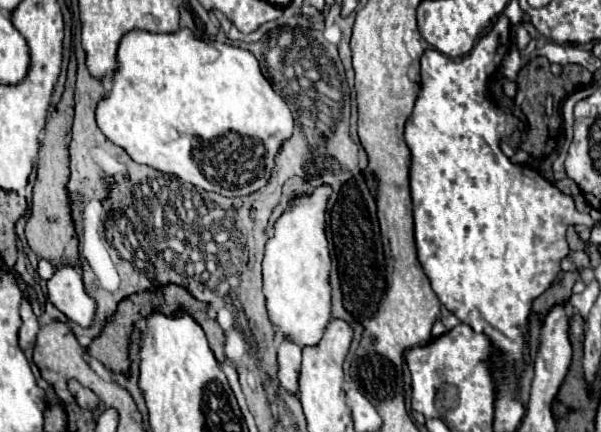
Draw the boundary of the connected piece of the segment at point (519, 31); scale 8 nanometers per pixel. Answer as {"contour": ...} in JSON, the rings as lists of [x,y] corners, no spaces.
{"contour":[[[517,24],[517,28],[515,28],[515,38],[513,38],[513,44],[517,46],[517,50],[523,50],[523,48],[529,44],[529,40],[531,40],[531,36],[529,36],[529,32],[525,30],[525,26]]]}

